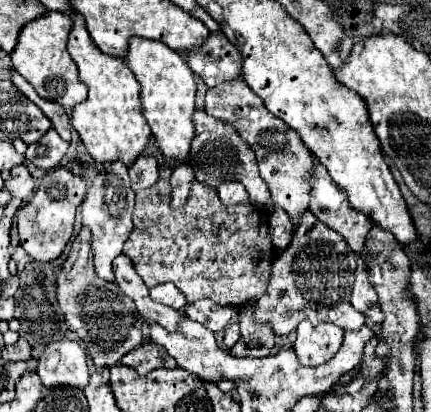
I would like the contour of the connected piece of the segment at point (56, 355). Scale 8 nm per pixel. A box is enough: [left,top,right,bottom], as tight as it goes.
[36,340,90,388]

